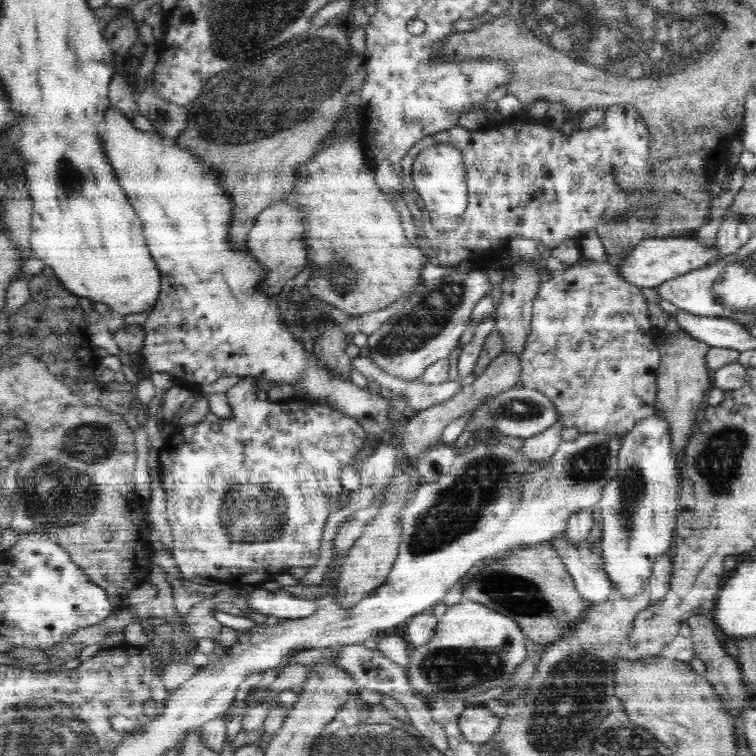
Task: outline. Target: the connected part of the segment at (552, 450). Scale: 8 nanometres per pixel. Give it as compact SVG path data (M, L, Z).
M558 424L550 427L525 440L524 446L521 449L524 456L544 464L544 462L548 462L556 454L558 448L564 442L561 436L563 428Z

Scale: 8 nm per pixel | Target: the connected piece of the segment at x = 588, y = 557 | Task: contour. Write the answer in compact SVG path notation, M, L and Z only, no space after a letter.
M566 531L554 536L550 544L564 561L582 598L594 606L604 602L612 594L613 583L604 571L604 559L589 548L589 544L576 545L568 541Z

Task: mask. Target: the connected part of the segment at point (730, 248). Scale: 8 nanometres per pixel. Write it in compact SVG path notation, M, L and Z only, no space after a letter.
M726 213L723 216L716 237L718 259L734 254L744 246L751 237L752 230L740 219L738 213Z

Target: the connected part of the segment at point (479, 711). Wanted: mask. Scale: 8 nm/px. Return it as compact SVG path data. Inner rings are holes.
M467 704L458 724L468 742L484 745L497 733L501 719L490 709L490 705Z

